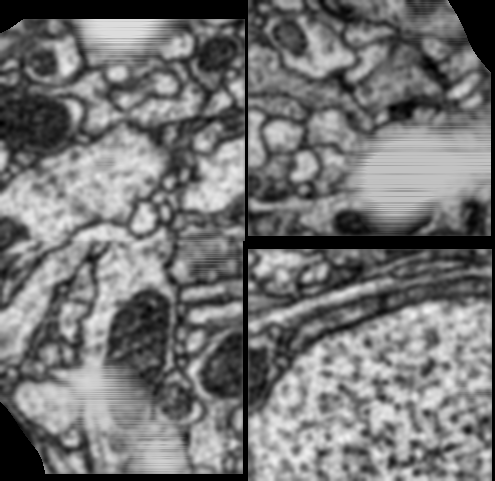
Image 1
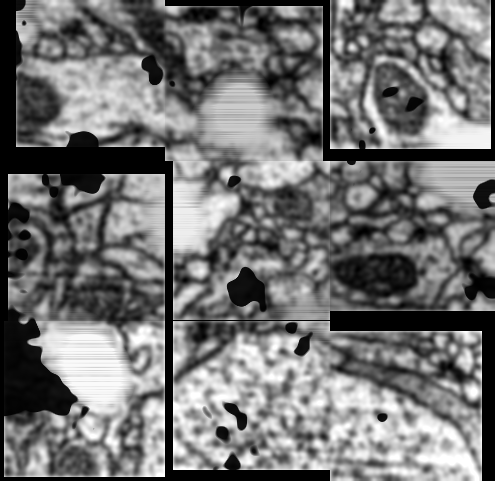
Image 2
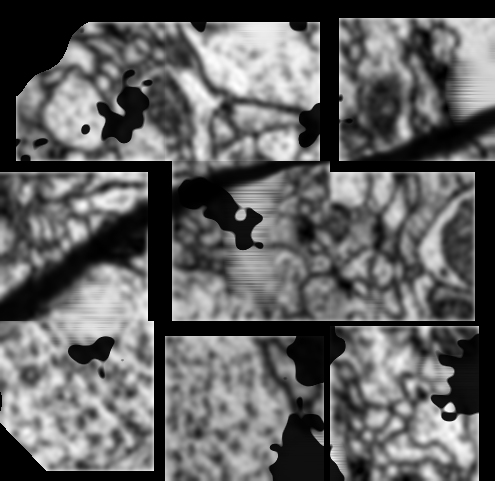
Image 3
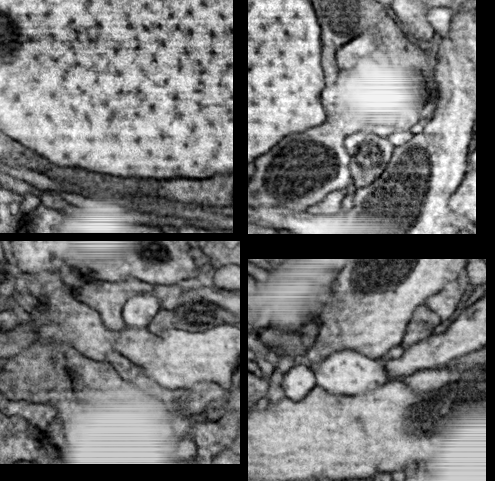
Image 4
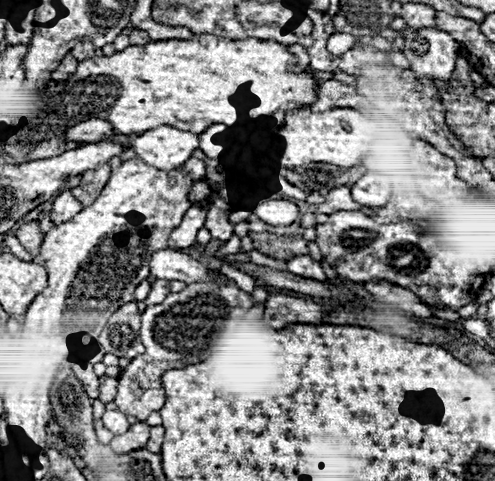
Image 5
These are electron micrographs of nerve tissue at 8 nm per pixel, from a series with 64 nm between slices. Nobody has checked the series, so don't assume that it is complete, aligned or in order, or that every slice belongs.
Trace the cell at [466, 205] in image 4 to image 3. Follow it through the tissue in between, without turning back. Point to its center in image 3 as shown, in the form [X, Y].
[76, 114]

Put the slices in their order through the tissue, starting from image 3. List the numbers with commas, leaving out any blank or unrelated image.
3, 2, 1, 4, 5

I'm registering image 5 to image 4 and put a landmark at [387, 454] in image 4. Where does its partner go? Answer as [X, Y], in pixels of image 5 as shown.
[132, 61]

